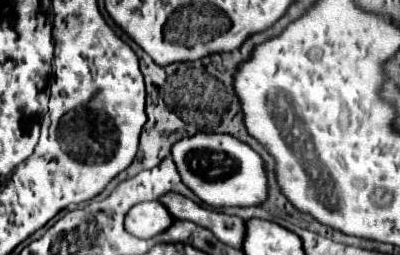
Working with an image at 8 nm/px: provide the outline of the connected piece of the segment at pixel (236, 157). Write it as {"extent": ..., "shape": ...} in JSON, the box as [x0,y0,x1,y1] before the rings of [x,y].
{"extent":[172,133,268,207],"shape":[[[200,133],[180,139],[172,147],[172,159],[182,181],[210,207],[254,207],[268,199],[264,159],[250,145],[232,135]]]}

